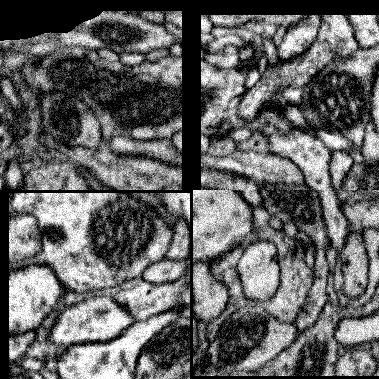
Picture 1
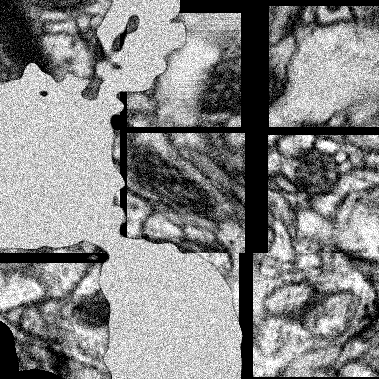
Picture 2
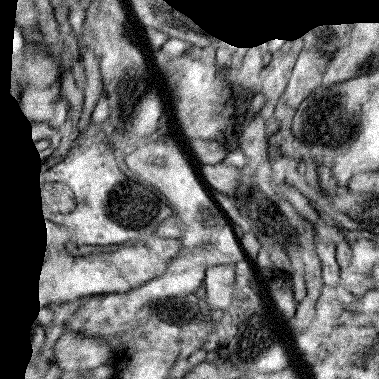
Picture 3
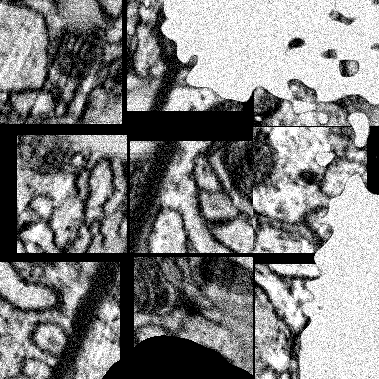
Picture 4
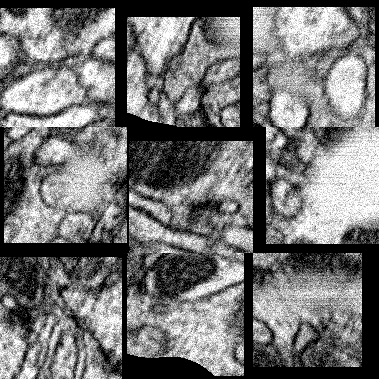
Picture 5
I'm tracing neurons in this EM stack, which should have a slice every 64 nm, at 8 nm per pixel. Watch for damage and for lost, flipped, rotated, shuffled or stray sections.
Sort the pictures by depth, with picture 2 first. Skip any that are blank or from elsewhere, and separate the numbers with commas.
2, 3, 4, 1, 5

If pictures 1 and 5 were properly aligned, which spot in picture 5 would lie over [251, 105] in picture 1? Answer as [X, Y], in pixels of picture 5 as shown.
[244, 171]

